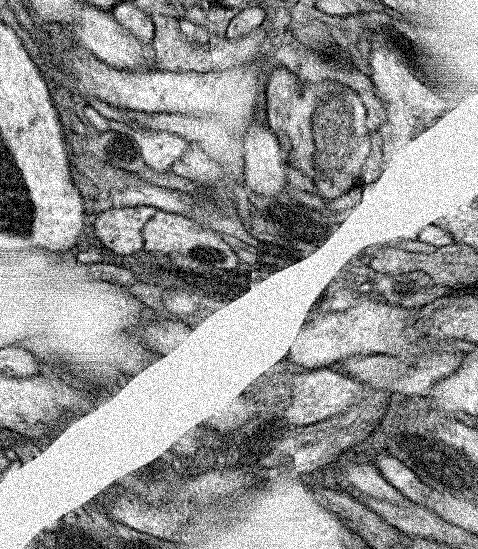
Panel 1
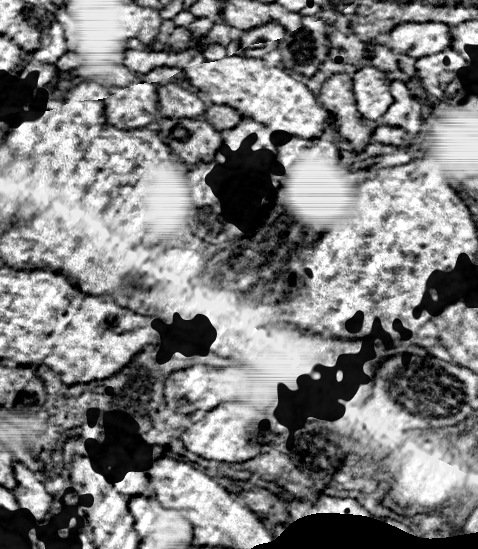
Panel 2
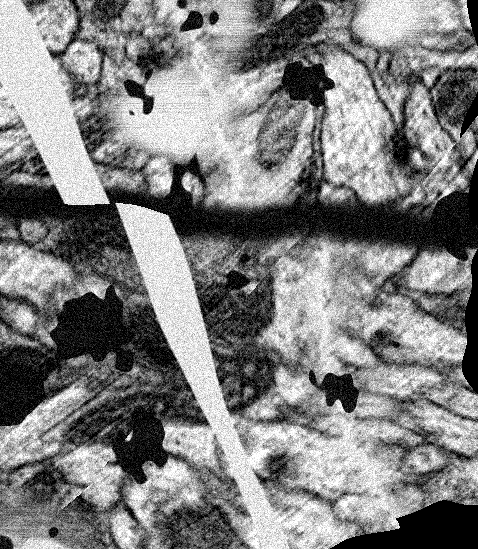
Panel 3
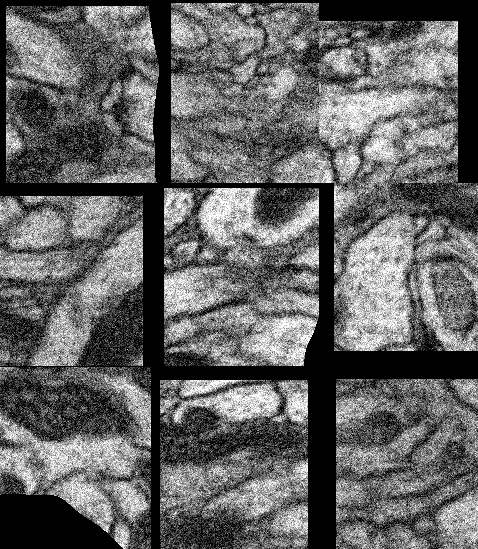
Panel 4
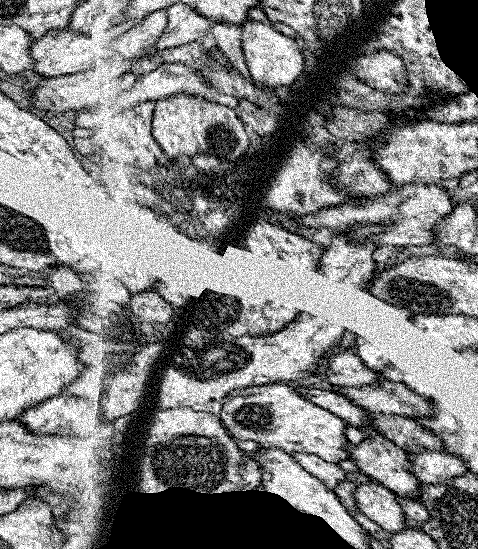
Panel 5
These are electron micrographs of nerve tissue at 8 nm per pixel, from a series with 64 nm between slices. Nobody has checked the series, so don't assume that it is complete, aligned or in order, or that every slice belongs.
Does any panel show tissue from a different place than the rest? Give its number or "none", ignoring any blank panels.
2

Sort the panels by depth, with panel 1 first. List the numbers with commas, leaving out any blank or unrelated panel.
1, 5, 4, 3

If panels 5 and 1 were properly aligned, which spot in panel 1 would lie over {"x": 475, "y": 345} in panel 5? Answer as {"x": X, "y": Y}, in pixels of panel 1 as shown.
{"x": 474, "y": 524}

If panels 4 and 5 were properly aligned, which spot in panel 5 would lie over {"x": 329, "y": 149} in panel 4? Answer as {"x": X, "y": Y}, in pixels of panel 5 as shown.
{"x": 244, "y": 19}

